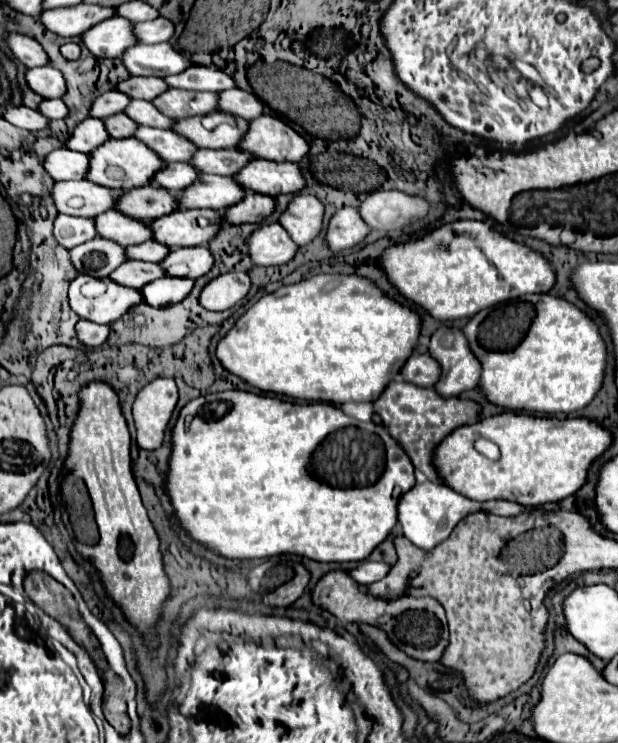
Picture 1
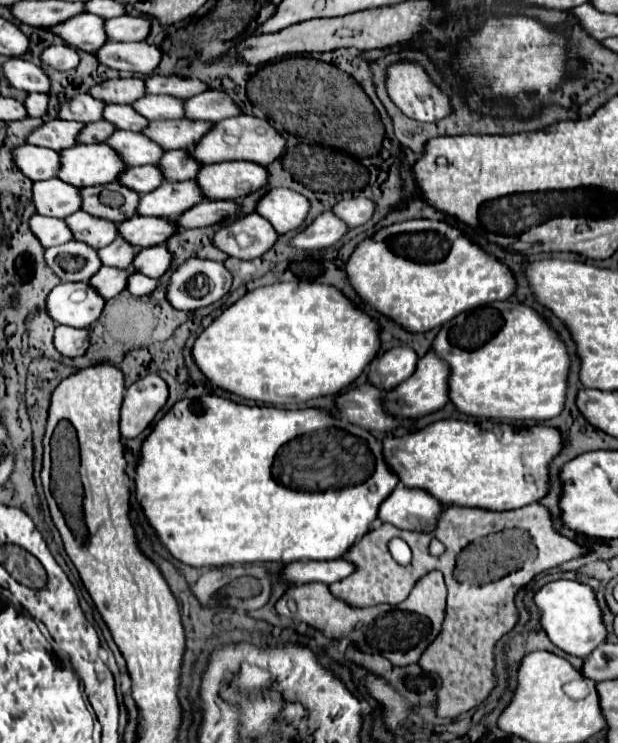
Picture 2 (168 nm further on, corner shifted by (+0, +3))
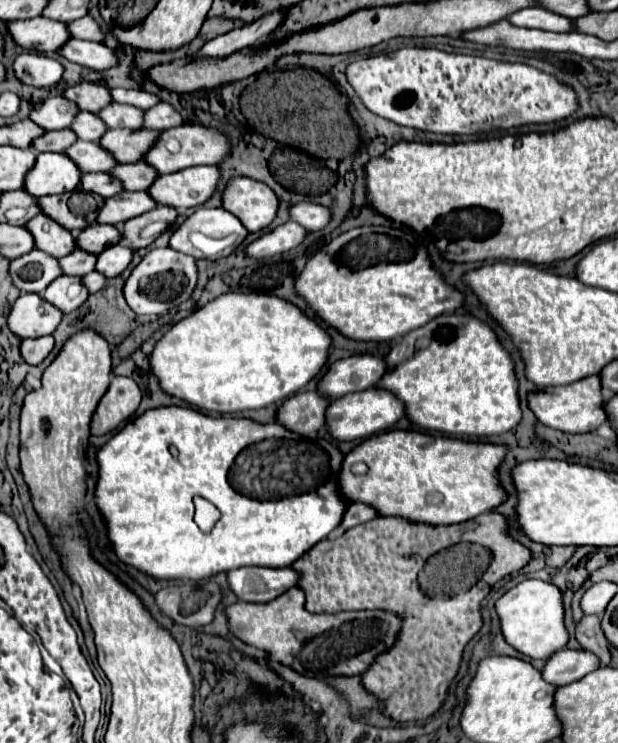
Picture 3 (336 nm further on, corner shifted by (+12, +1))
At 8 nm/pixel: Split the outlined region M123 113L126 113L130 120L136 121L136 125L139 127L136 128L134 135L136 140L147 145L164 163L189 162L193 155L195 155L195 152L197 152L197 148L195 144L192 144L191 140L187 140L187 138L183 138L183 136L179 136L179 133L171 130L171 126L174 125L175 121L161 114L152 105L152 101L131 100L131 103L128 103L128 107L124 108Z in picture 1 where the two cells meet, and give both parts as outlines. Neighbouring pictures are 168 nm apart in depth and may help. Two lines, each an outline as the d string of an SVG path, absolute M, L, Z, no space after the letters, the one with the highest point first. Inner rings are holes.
M131 100L128 107L124 108L123 113L126 113L130 120L136 121L136 125L152 127L158 129L171 129L175 121L168 116L164 116L152 105L152 101L147 100Z
M139 126L134 137L156 153L164 163L189 162L197 148L191 140L171 129Z

